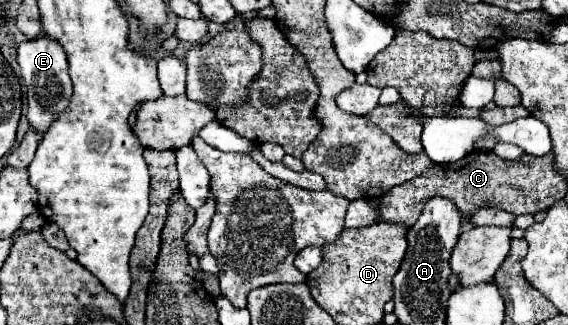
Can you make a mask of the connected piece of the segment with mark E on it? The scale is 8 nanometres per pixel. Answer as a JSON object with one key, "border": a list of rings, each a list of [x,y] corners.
{"border":[[[40,36],[34,40],[26,40],[18,46],[18,64],[22,68],[22,76],[24,76],[26,88],[28,88],[28,122],[40,134],[44,134],[48,130],[54,114],[64,112],[70,102],[72,82],[68,76],[66,54],[58,42],[50,40],[48,36]]]}

